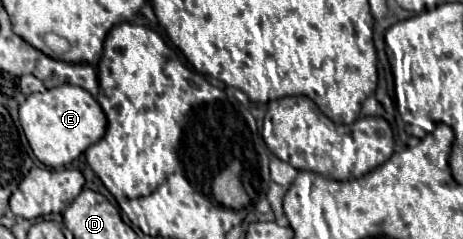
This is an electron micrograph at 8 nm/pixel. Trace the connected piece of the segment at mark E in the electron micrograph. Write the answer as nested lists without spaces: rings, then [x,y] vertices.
[[[59,85],[59,87],[53,87],[53,89],[47,89],[43,93],[33,93],[27,97],[27,101],[19,107],[19,121],[21,121],[21,127],[25,131],[25,137],[35,153],[35,157],[47,165],[47,167],[63,167],[71,161],[75,161],[89,145],[97,143],[103,135],[105,135],[105,129],[107,129],[107,117],[101,109],[101,105],[93,99],[93,95],[77,85]]]

